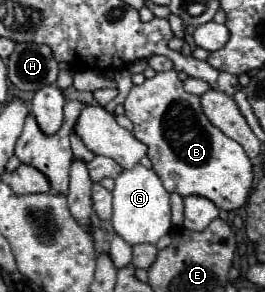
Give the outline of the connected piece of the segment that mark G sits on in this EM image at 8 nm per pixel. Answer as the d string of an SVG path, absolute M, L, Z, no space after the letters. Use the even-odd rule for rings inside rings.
M137 163L133 169L123 169L115 179L113 189L113 229L129 245L137 243L157 243L171 229L171 201L161 179L153 169Z

